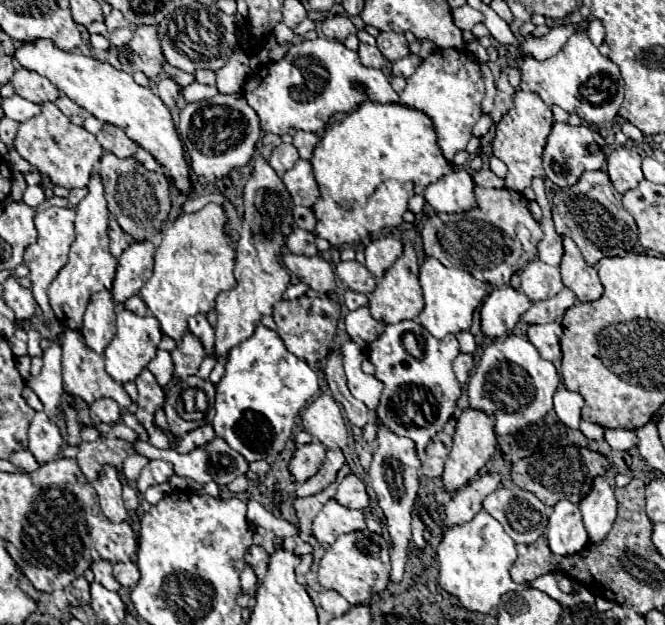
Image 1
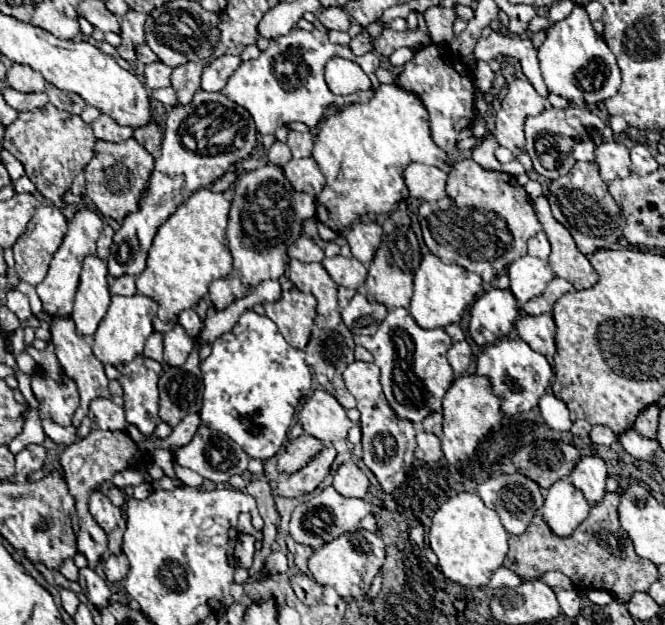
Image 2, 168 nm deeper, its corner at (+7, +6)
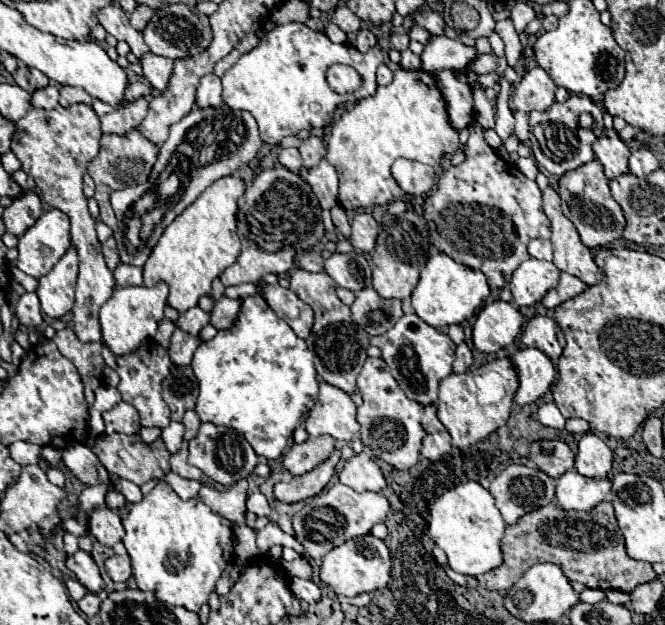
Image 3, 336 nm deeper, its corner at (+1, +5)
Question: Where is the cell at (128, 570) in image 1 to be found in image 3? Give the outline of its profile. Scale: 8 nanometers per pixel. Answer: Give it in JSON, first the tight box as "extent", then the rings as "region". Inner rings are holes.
{"extent":[105,542,133,584],"region":[[[122,542],[115,544],[113,550],[114,556],[105,560],[105,570],[115,584],[121,584],[121,582],[127,582],[133,574],[131,562],[129,562],[130,556]]]}

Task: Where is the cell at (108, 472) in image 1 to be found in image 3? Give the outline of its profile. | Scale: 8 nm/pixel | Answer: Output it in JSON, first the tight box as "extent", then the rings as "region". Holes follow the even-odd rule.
{"extent":[89,506,123,546],"region":[[[99,506],[89,516],[89,534],[105,546],[115,546],[123,540],[123,520],[111,508]]]}

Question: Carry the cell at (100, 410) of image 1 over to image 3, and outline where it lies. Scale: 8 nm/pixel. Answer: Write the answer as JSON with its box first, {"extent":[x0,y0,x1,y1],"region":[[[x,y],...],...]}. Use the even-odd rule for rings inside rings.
{"extent":[103,402,141,434],"region":[[[127,402],[117,404],[115,408],[103,412],[103,420],[105,420],[105,432],[113,434],[137,434],[141,430],[139,424],[139,412],[135,412],[135,408]]]}

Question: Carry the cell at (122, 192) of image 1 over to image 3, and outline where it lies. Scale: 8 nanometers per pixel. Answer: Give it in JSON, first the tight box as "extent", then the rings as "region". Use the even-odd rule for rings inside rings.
{"extent":[87,128,159,230],"region":[[[137,128],[127,132],[125,136],[111,136],[111,134],[103,134],[101,138],[101,150],[97,154],[95,160],[91,160],[91,164],[87,166],[87,172],[89,176],[93,178],[95,182],[95,200],[101,208],[101,220],[111,226],[113,230],[117,228],[117,218],[111,210],[111,194],[115,190],[123,190],[123,188],[129,188],[129,186],[135,186],[135,184],[143,184],[147,182],[149,174],[151,174],[151,168],[157,160],[157,154],[159,154],[159,148],[155,144],[151,144]]]}

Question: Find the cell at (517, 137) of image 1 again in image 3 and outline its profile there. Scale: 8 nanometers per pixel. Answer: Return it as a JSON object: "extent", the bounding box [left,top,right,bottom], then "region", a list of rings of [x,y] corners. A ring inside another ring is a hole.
{"extent":[509,66,555,114],"region":[[[537,66],[523,76],[523,80],[519,82],[519,86],[511,96],[509,106],[513,112],[521,110],[529,114],[533,110],[547,110],[553,102],[555,102],[555,84],[547,76],[547,72]]]}

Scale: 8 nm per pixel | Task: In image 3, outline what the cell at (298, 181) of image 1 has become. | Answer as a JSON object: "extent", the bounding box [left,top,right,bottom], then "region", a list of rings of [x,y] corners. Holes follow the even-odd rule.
{"extent":[303,158,339,210],"region":[[[325,158],[317,166],[307,170],[303,180],[311,186],[321,208],[329,210],[337,204],[337,182],[339,182],[339,178],[335,178],[335,168]]]}

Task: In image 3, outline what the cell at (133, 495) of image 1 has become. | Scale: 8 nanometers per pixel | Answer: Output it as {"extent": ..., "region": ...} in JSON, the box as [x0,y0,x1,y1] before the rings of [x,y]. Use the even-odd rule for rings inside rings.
{"extent":[105,492,127,510],"region":[[[109,492],[107,494],[107,498],[105,498],[105,504],[111,508],[111,510],[119,510],[119,508],[123,508],[125,504],[127,504],[127,500],[125,500],[125,496],[121,494],[121,492]]]}

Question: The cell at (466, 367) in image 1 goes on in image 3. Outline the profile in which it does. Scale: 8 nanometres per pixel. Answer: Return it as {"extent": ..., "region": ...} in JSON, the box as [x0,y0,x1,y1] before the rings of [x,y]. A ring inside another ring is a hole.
{"extent":[453,344,473,374],"region":[[[459,344],[457,352],[455,352],[455,362],[453,362],[453,372],[461,374],[465,372],[469,366],[473,364],[473,352],[467,344]]]}

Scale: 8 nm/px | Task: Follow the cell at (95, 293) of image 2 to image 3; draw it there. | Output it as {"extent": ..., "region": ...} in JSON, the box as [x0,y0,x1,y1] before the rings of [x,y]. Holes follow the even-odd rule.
{"extent":[11,104,115,342],"region":[[[73,104],[73,106],[57,106],[53,110],[31,108],[17,124],[13,132],[11,150],[23,164],[23,172],[33,176],[37,190],[43,200],[65,212],[71,220],[71,240],[79,252],[79,278],[75,288],[75,306],[73,306],[73,330],[79,340],[95,342],[101,340],[101,324],[99,310],[111,298],[115,280],[113,272],[107,268],[101,252],[101,242],[95,234],[95,220],[87,210],[87,198],[81,190],[83,174],[87,164],[99,154],[99,116],[91,106]]]}

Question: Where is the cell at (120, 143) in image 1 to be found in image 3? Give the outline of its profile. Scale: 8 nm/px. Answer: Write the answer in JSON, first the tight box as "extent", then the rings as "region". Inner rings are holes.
{"extent":[99,98,149,136],"region":[[[145,98],[133,100],[131,104],[125,104],[123,108],[117,108],[111,114],[101,116],[99,118],[101,120],[101,130],[105,134],[123,136],[143,122],[143,118],[147,116],[147,108],[149,108],[149,104],[147,104]]]}

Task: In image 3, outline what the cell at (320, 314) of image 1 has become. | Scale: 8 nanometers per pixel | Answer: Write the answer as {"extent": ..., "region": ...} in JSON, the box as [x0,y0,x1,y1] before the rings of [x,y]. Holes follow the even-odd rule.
{"extent":[265,284,313,338],"region":[[[279,284],[265,286],[265,300],[269,308],[283,318],[299,338],[307,338],[313,326],[313,310],[293,290]]]}

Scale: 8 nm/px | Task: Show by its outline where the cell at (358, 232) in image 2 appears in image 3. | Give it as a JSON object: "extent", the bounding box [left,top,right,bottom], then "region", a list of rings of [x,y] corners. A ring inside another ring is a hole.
{"extent":[349,212,379,254],"region":[[[365,212],[355,214],[355,218],[351,220],[349,242],[357,252],[371,254],[375,248],[377,234],[379,234],[379,224],[375,222],[375,218],[371,214],[365,214]]]}

